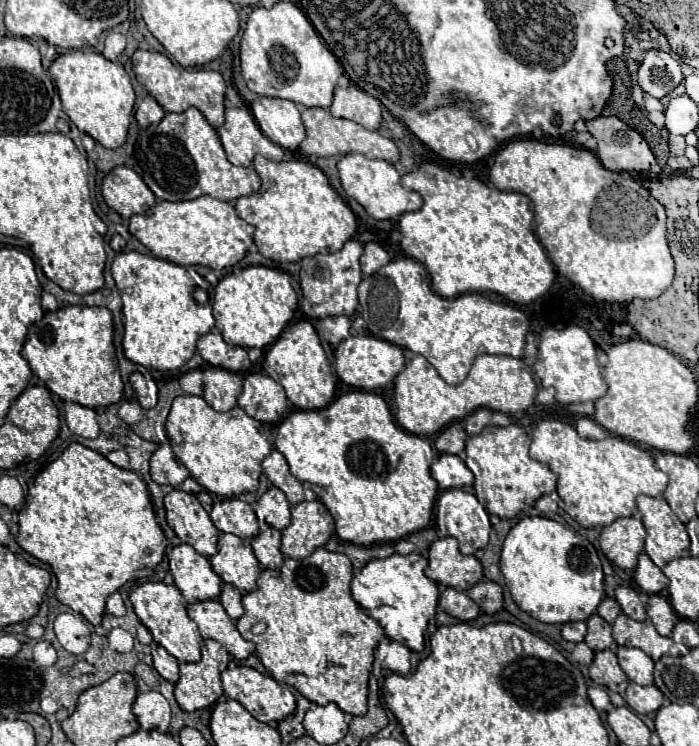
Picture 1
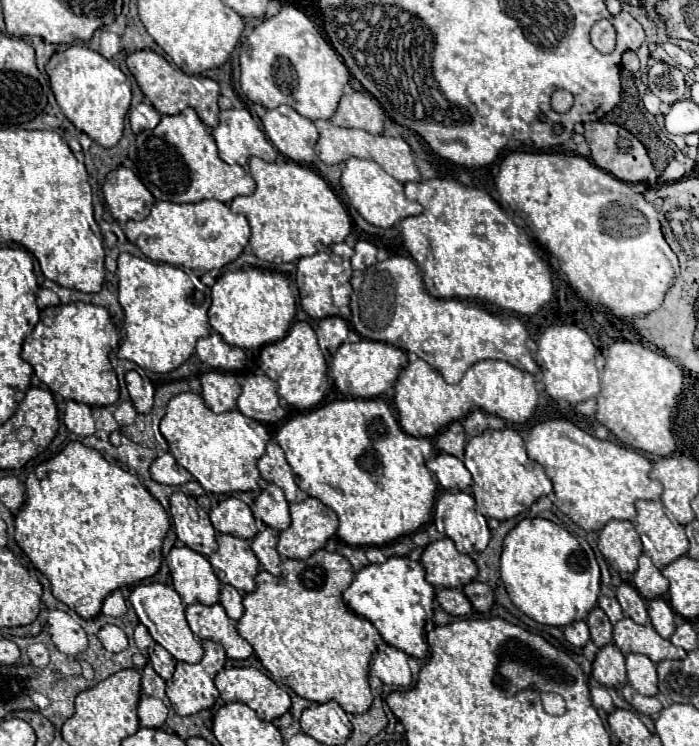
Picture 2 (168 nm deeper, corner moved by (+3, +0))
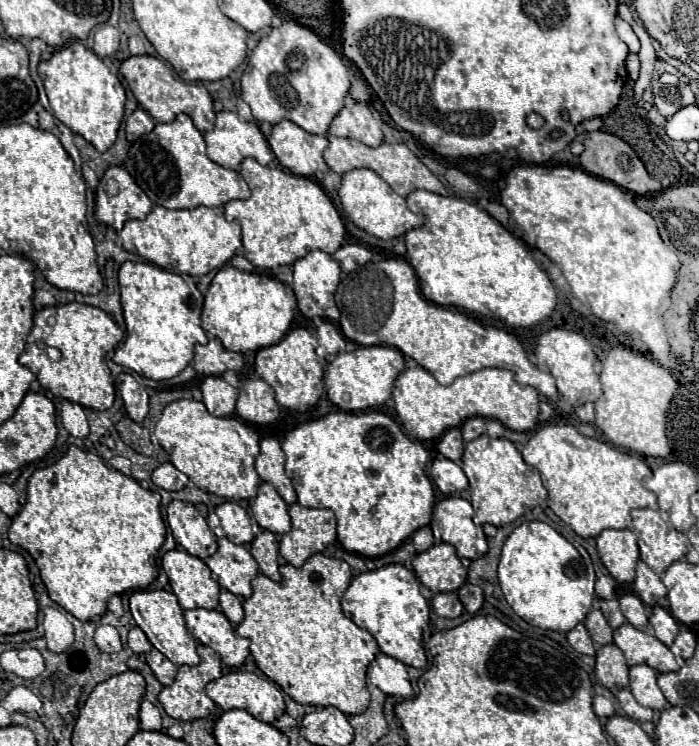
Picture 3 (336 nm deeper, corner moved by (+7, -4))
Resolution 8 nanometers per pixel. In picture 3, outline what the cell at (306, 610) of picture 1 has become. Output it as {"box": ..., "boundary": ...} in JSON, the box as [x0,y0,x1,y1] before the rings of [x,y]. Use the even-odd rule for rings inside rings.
{"box":[235,554,379,716],"boundary":[[[313,554],[303,566],[295,568],[291,564],[283,564],[279,572],[279,582],[273,582],[263,574],[251,582],[253,594],[243,602],[245,618],[235,630],[237,636],[251,640],[251,656],[255,658],[259,670],[277,682],[281,690],[295,702],[311,706],[335,706],[347,716],[365,712],[371,700],[365,684],[365,672],[369,662],[377,656],[379,646],[367,630],[361,630],[341,610],[341,596],[351,582],[349,564],[323,554]]]}

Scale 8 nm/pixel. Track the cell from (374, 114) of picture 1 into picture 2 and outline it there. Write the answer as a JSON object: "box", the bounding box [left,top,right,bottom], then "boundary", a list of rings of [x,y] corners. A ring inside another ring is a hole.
{"box":[331,92,385,134],"boundary":[[[363,92],[345,94],[339,102],[335,116],[331,118],[335,126],[361,128],[369,134],[381,134],[383,120],[385,120],[385,112],[381,104],[371,94],[363,94]]]}

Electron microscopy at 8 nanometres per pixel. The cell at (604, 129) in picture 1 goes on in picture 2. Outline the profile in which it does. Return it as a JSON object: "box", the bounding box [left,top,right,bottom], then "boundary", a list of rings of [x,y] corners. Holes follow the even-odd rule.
{"box":[585,122,658,187],"boundary":[[[589,122],[589,124],[585,124],[585,140],[587,140],[589,148],[591,148],[591,160],[599,168],[603,168],[603,170],[611,172],[613,176],[617,176],[619,180],[629,184],[643,182],[649,187],[655,187],[654,182],[658,183],[656,182],[657,174],[651,160],[649,160],[649,156],[647,156],[645,146],[631,132],[627,132],[625,128],[621,128],[617,124]]]}

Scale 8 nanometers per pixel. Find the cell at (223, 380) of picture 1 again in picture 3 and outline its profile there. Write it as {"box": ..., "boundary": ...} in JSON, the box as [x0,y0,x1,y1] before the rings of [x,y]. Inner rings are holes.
{"box":[201,376,239,416],"boundary":[[[207,376],[201,384],[201,392],[203,392],[203,404],[213,416],[231,416],[235,412],[239,390],[227,384],[223,378]]]}

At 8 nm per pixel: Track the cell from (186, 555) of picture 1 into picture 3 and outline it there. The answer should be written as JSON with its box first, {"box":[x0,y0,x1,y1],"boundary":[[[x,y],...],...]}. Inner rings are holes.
{"box":[161,550,219,610],"boundary":[[[169,550],[161,560],[163,570],[169,576],[173,594],[179,598],[183,610],[207,608],[213,610],[219,604],[219,584],[211,578],[207,564],[185,550]]]}

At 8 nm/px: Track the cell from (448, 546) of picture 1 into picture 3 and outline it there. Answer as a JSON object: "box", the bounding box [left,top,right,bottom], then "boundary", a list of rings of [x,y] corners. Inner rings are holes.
{"box":[413,542,467,592],"boundary":[[[445,542],[417,554],[413,568],[421,584],[431,592],[459,590],[467,582],[467,570],[455,554],[455,548]]]}

